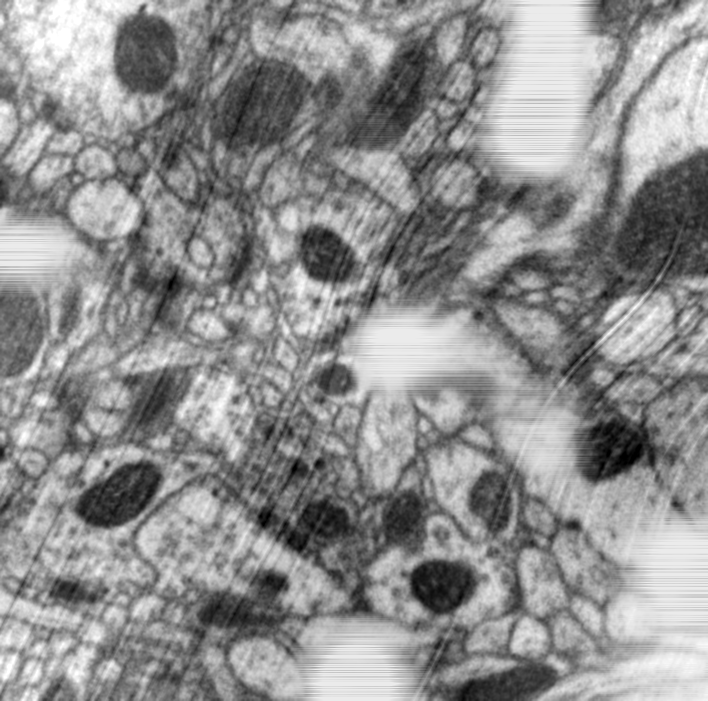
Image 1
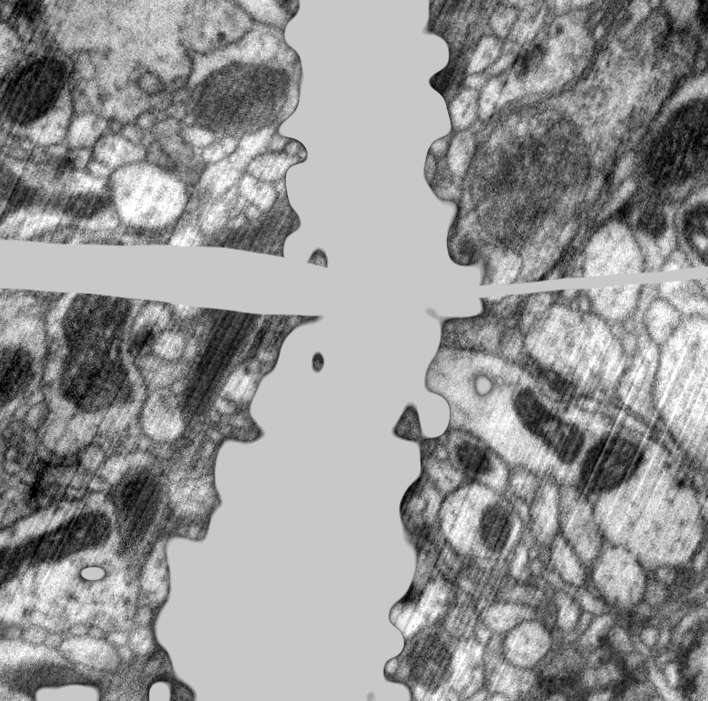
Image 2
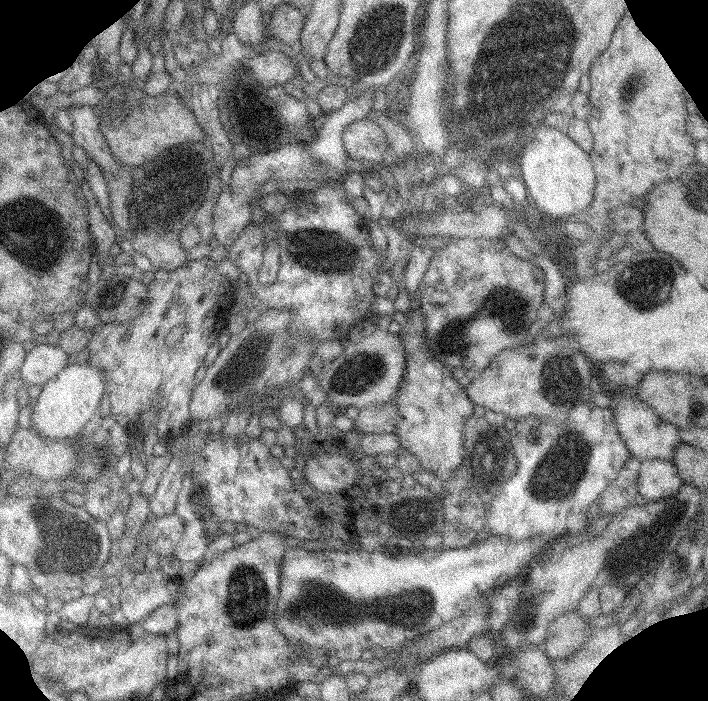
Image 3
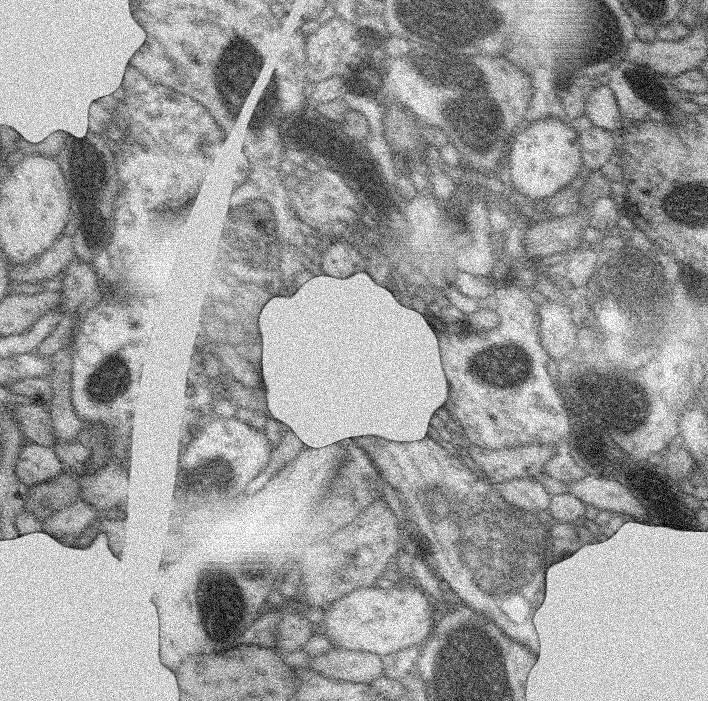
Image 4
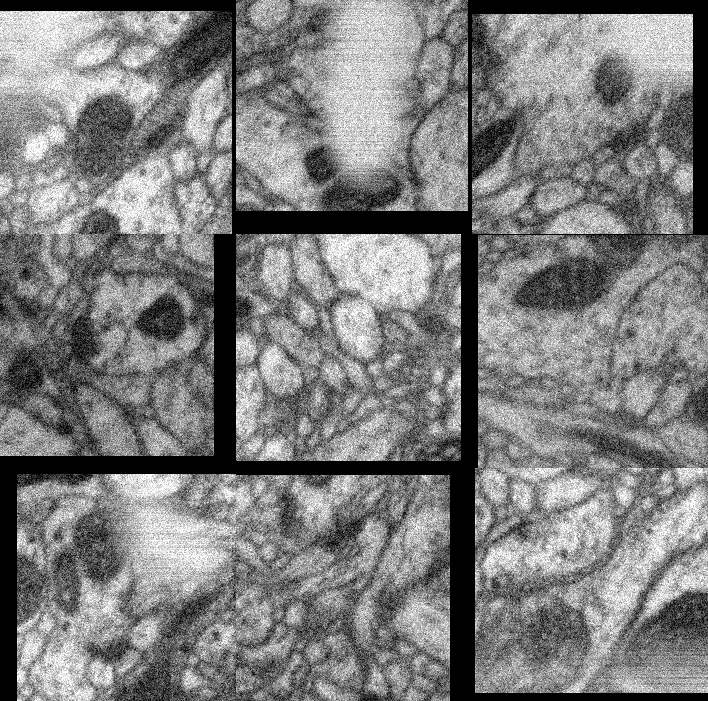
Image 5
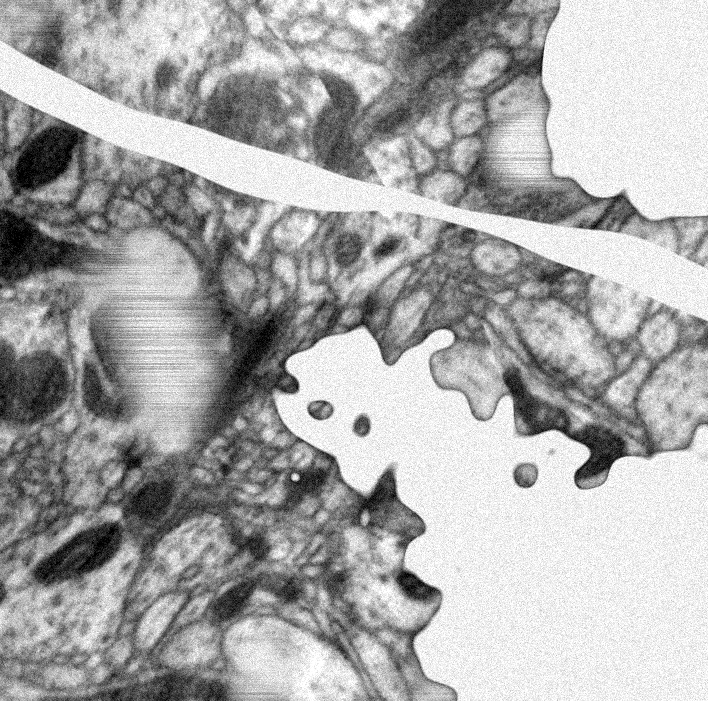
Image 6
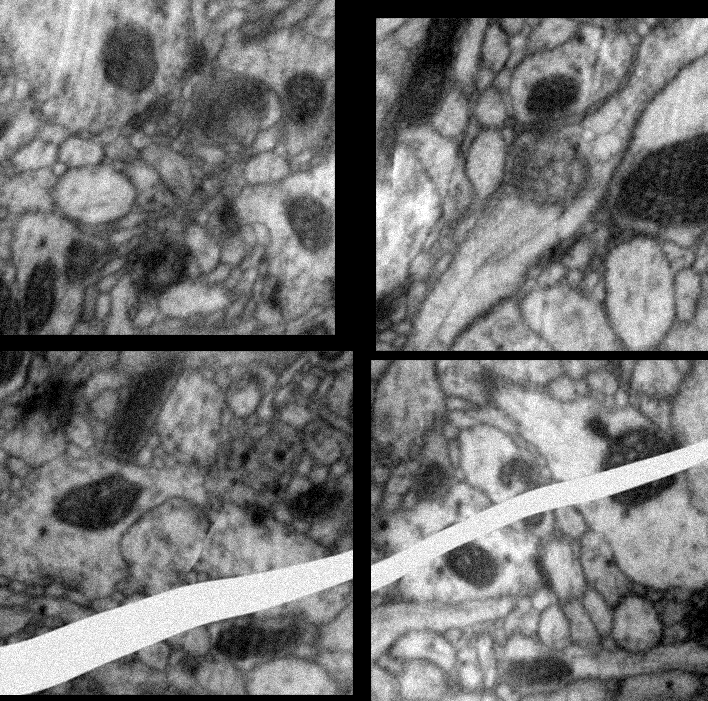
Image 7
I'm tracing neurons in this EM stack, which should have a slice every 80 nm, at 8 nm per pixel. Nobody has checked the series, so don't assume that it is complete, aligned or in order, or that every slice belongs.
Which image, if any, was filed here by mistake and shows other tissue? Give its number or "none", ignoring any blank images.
none

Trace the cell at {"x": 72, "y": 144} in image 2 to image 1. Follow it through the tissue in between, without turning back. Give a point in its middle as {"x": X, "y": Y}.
{"x": 44, "y": 177}

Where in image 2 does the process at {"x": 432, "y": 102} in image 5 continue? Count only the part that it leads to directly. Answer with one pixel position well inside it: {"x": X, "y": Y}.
{"x": 660, "y": 320}

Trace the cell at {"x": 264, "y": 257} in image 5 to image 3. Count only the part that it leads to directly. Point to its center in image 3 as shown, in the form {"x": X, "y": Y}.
{"x": 647, "y": 437}

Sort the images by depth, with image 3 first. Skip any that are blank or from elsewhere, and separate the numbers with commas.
3, 1, 7, 4, 5, 6, 2

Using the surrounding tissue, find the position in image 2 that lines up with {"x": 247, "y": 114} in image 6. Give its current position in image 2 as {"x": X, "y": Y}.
{"x": 244, "y": 97}

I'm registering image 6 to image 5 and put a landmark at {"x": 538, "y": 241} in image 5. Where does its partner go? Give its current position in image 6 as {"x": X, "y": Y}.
{"x": 83, "y": 500}

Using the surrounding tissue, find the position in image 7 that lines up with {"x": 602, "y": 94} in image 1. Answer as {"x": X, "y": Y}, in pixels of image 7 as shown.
{"x": 617, "y": 93}

